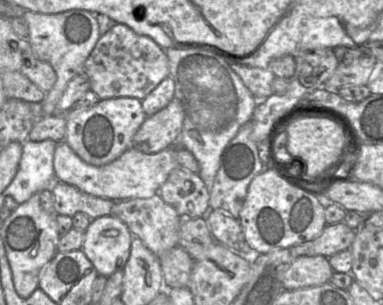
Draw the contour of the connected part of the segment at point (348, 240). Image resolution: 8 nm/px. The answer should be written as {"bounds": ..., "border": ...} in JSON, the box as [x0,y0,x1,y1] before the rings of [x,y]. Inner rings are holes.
{"bounds":[313,222,355,258],"border":[[[344,222],[328,225],[322,233],[313,240],[313,255],[322,255],[327,258],[350,249],[355,239],[355,229]]]}

